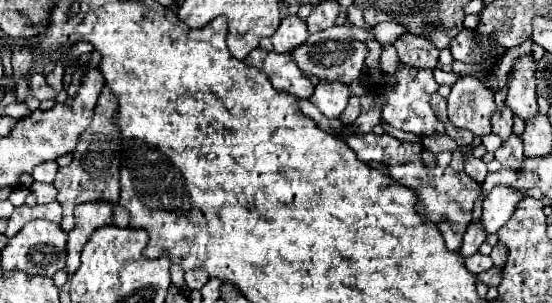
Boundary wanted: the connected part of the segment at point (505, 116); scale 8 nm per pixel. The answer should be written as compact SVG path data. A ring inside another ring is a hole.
M507 106L495 110L495 112L493 112L493 118L491 118L491 126L493 126L493 132L495 132L497 136L501 136L503 140L509 138L509 136L513 134L513 132L511 132L513 112L511 112Z

